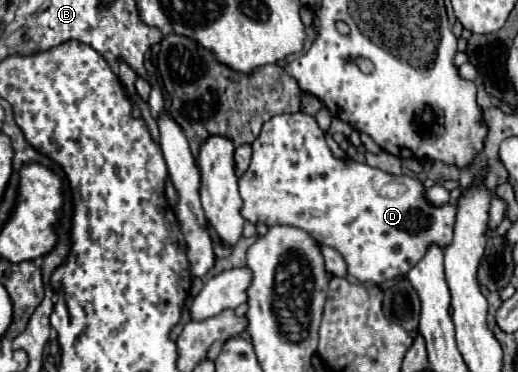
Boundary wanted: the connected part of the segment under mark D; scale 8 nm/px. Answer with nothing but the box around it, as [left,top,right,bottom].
[239,112,455,284]

